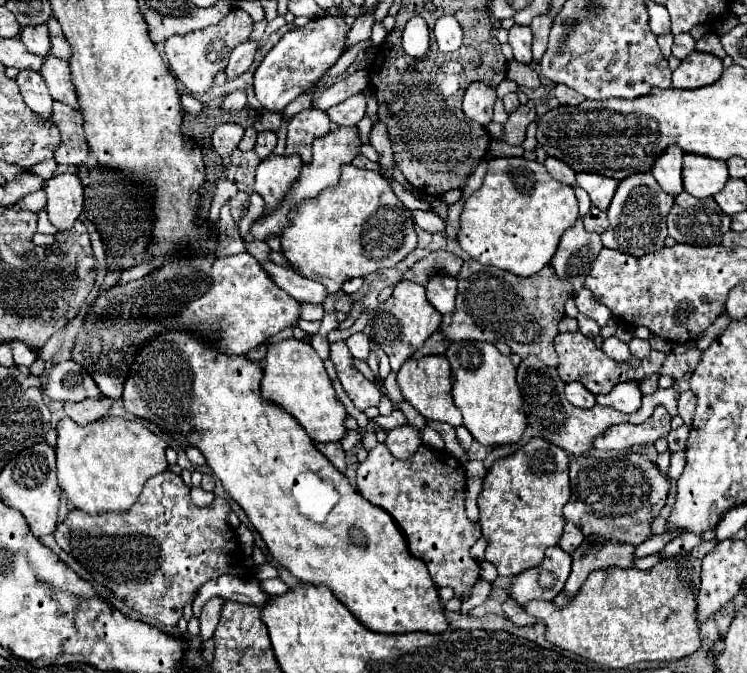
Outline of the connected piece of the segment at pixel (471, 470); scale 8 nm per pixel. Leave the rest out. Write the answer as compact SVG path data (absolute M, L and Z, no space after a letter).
M471 460L465 464L465 476L467 478L483 478L485 476L485 466L479 460Z

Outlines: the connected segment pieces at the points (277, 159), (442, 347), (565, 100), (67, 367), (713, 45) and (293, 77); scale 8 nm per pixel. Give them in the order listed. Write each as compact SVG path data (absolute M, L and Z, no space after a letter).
M271 154L257 166L253 190L265 198L265 208L273 210L279 204L287 194L287 188L297 180L299 168L299 156L285 154Z
M435 332L433 336L429 336L429 338L427 338L425 346L423 346L423 348L419 348L411 358L415 358L415 360L417 360L417 358L429 356L429 354L445 354L447 346L449 346L449 342L445 340L445 336L443 336L441 332Z
M557 84L555 86L555 96L559 100L559 104L569 104L569 106L575 106L575 104L581 104L585 98L579 96L579 92L563 86L563 84Z
M73 360L59 362L51 368L45 394L61 402L83 402L87 398L99 400L99 396L103 396L95 380L91 380L91 374L83 372Z
M709 32L709 34L705 34L701 40L697 40L695 50L699 50L699 52L711 52L711 54L715 54L717 58L725 58L725 56L727 56L725 50L723 50L723 46L721 46L719 36L713 34L713 32Z
M323 16L307 22L303 28L289 30L263 58L259 68L255 70L255 96L261 102L265 112L283 112L285 106L311 88L343 54L345 36L349 26L343 18Z

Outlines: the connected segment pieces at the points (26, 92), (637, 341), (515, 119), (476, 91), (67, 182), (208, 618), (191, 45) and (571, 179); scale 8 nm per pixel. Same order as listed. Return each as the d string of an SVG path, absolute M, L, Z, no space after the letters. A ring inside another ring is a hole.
M25 68L17 74L15 82L19 84L21 96L25 100L25 104L39 116L51 116L51 106L53 106L53 98L47 92L47 84L41 78L39 72L31 72L31 68Z
M633 336L633 338L631 338L631 342L629 342L629 348L631 348L631 354L633 354L635 358L639 358L639 360L649 358L649 352L651 352L649 340L641 340L641 338Z
M529 100L527 104L519 106L505 122L505 134L501 140L507 144L519 146L525 140L525 128L535 120L535 102Z
M483 82L469 84L465 96L463 96L463 112L473 122L479 122L487 126L493 120L493 104L497 100L497 94L491 86Z
M75 174L53 176L43 186L47 194L49 222L57 230L67 230L79 218L83 210L83 186Z
M211 598L205 606L203 606L203 612L199 616L199 622L201 622L201 630L199 630L199 636L201 636L201 646L213 638L213 632L215 632L215 626L219 622L219 614L221 614L221 606L223 606L223 598Z
M233 8L219 24L215 24L211 28L189 32L183 36L171 36L165 42L165 54L169 60L171 72L189 90L189 94L205 94L213 86L215 74L225 70L225 66L229 62L229 54L233 52L233 48L237 44L249 40L251 28L253 28L251 16L241 8Z
M547 158L547 160L545 160L545 168L547 168L547 172L549 172L555 180L559 180L559 182L563 182L563 184L567 184L567 186L577 186L577 182L575 182L575 172L573 172L567 164L563 164L561 160Z

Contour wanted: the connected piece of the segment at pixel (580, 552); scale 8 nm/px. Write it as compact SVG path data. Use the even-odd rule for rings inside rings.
M587 538L575 552L573 552L573 568L565 582L565 588L555 596L553 604L557 608L567 606L567 600L575 598L579 588L585 584L587 576L595 570L607 568L629 568L633 564L633 546L631 544L617 544L617 542L603 542L599 538Z

